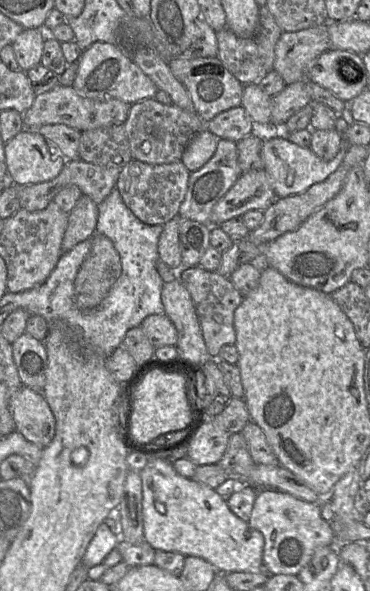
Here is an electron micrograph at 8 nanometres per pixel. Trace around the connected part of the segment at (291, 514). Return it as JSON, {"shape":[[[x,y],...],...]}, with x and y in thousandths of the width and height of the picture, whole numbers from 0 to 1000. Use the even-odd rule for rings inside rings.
{"shape":[[[746,827],[695,831],[673,890],[714,907],[711,954],[730,973],[805,973],[862,926],[905,924],[905,902],[862,851],[838,851]]]}

